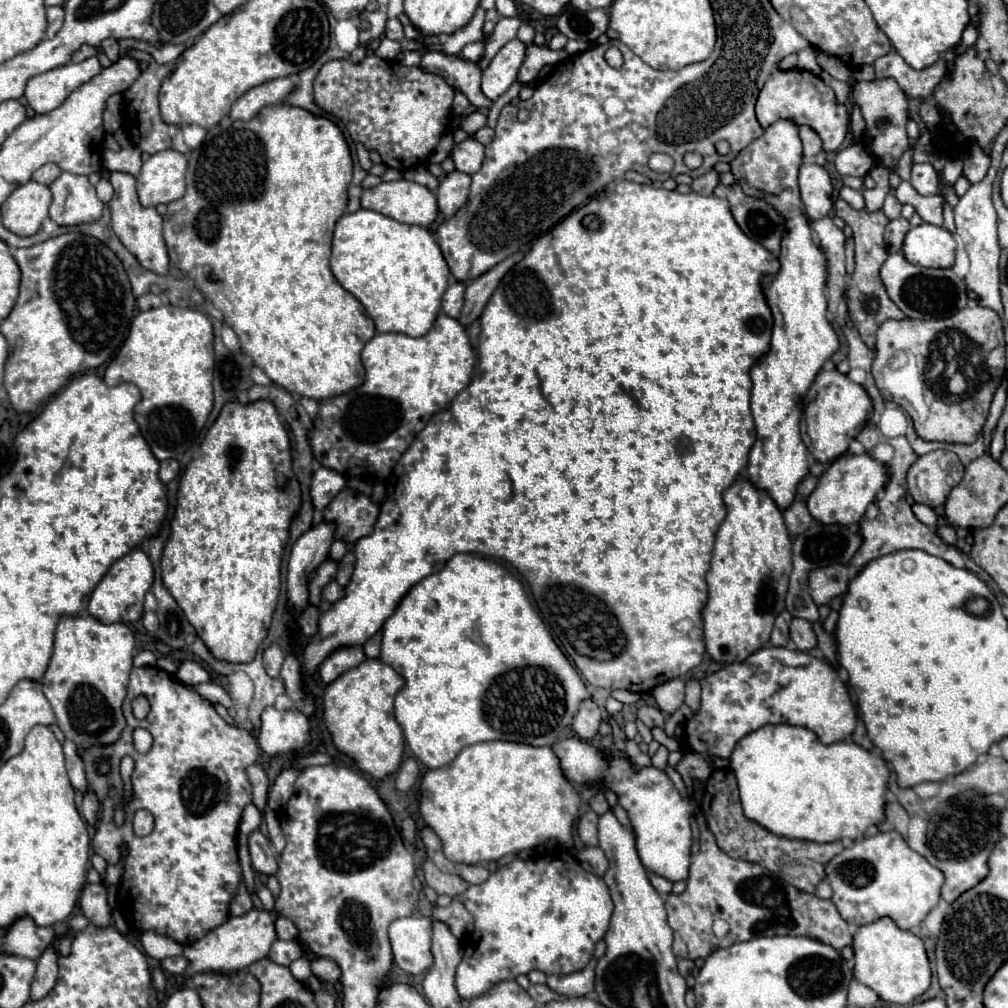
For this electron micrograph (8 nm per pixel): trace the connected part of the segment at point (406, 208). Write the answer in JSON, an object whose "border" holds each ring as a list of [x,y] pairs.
{"border":[[[382,181],[376,187],[364,189],[360,197],[362,209],[370,209],[392,217],[400,223],[414,223],[428,227],[438,213],[436,197],[428,187],[414,181]]]}

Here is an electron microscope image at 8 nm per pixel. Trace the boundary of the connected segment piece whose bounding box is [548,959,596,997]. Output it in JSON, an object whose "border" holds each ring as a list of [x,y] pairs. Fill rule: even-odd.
{"border":[[[592,959],[588,967],[578,973],[548,975],[548,985],[562,997],[582,997],[594,989],[594,965],[596,959]]]}

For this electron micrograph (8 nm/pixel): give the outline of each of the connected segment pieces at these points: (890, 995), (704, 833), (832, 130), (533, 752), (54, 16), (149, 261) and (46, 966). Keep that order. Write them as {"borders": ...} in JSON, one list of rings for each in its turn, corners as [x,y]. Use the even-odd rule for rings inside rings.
{"borders":[[[[882,917],[874,923],[862,925],[854,933],[854,979],[868,985],[880,999],[894,1005],[908,1005],[930,987],[930,963],[920,937],[910,931],[898,929],[890,917]]],[[[702,815],[696,819],[700,825],[700,851],[690,863],[690,875],[686,879],[688,887],[684,893],[670,895],[666,899],[668,925],[674,931],[672,949],[676,957],[704,959],[714,953],[714,949],[774,935],[810,937],[838,951],[852,943],[850,927],[846,921],[842,921],[832,901],[824,901],[796,889],[784,879],[768,873],[762,865],[728,857],[722,853],[722,849],[718,849],[706,819]],[[714,919],[728,921],[730,931],[726,937],[718,939],[712,933]]],[[[790,69],[790,71],[772,71],[770,79],[764,83],[758,101],[756,101],[756,117],[758,123],[766,129],[778,119],[792,119],[798,125],[810,125],[822,139],[824,151],[836,151],[848,133],[848,113],[844,105],[836,103],[834,91],[824,85],[824,81],[818,75],[812,75],[808,71]]],[[[486,741],[486,743],[474,743],[464,747],[458,757],[438,769],[428,769],[422,777],[420,783],[420,793],[422,793],[422,801],[420,801],[420,815],[426,821],[428,827],[434,829],[434,833],[440,837],[442,841],[442,851],[450,861],[456,863],[468,863],[468,865],[478,865],[478,863],[488,863],[488,861],[498,861],[500,857],[508,855],[508,853],[516,853],[522,849],[534,849],[536,845],[544,843],[546,839],[558,839],[562,845],[570,845],[572,843],[572,823],[578,815],[580,809],[580,795],[574,791],[574,787],[566,781],[566,777],[562,775],[562,769],[558,765],[558,757],[554,757],[554,751],[550,747],[534,747],[534,745],[524,745],[524,743],[514,743],[514,741]]],[[[48,7],[48,9],[46,9],[46,17],[48,17],[46,37],[52,39],[52,37],[60,31],[60,27],[62,27],[62,23],[64,23],[64,9],[62,9],[62,7]]],[[[112,171],[110,183],[114,187],[114,197],[110,201],[110,213],[112,213],[112,229],[118,235],[118,239],[142,261],[142,265],[156,273],[168,273],[168,253],[162,239],[162,217],[156,211],[156,207],[144,207],[138,201],[136,195],[136,179],[130,173]]],[[[48,947],[42,957],[36,961],[38,969],[30,987],[30,1001],[40,1001],[42,997],[46,997],[46,993],[50,993],[50,989],[54,987],[56,975],[58,975],[58,967],[56,967],[56,951],[52,951],[52,947]]]]}

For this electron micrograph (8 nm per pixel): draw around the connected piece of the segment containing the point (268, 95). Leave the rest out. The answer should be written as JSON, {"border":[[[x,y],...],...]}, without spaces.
{"border":[[[288,77],[282,79],[272,79],[268,83],[262,83],[258,87],[252,87],[250,91],[246,91],[242,97],[238,97],[228,113],[228,117],[232,121],[250,121],[250,117],[254,117],[262,107],[268,105],[276,105],[280,101],[286,99],[286,95],[292,91],[294,83]]]}

